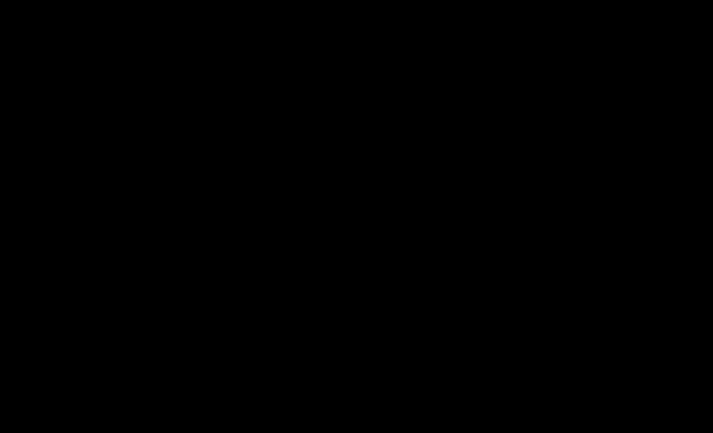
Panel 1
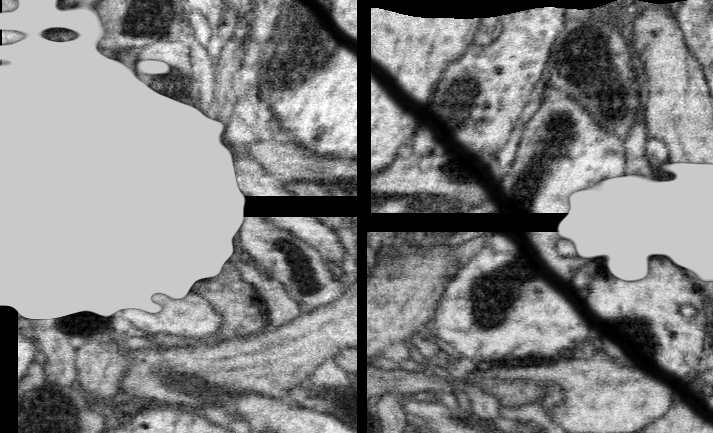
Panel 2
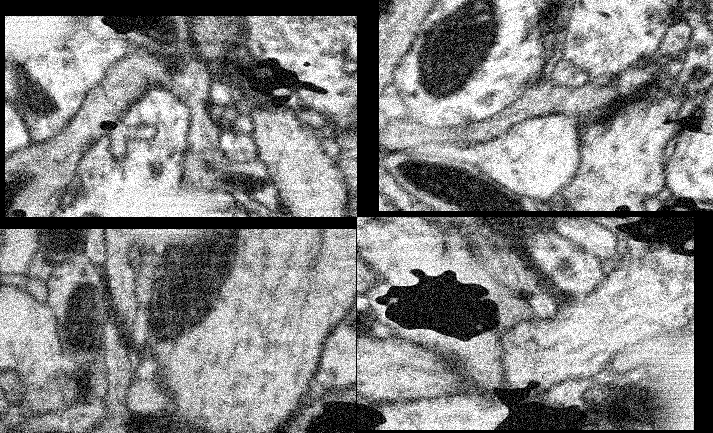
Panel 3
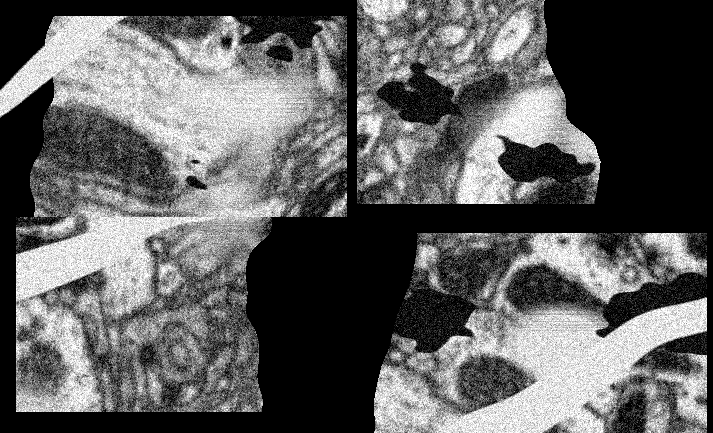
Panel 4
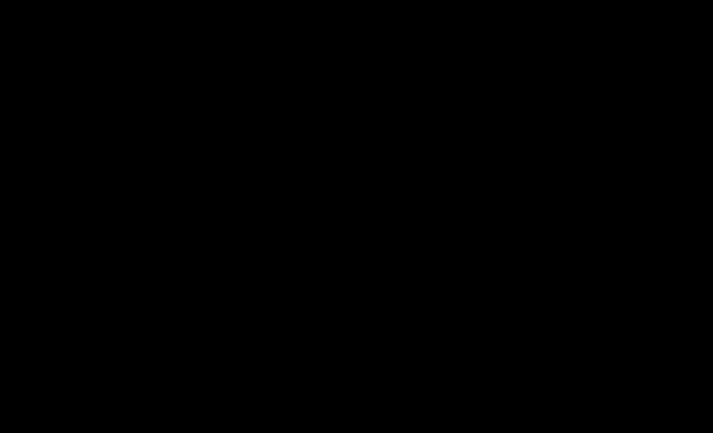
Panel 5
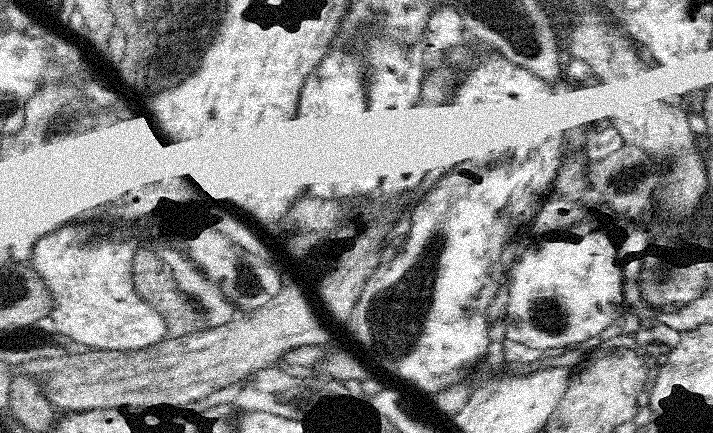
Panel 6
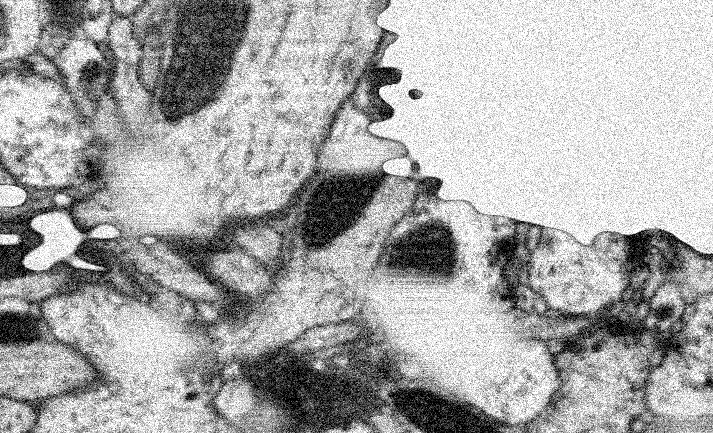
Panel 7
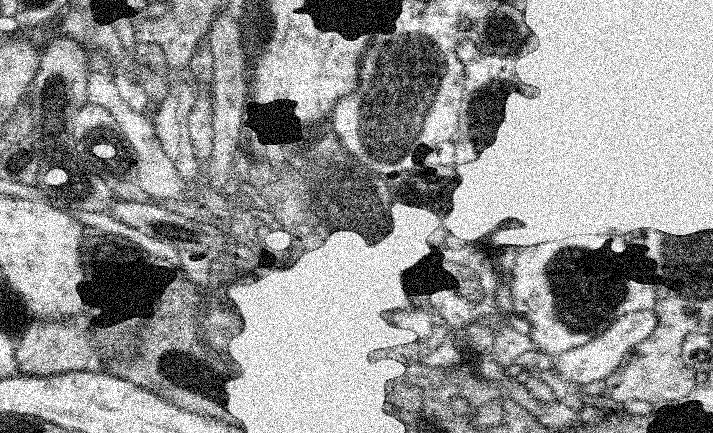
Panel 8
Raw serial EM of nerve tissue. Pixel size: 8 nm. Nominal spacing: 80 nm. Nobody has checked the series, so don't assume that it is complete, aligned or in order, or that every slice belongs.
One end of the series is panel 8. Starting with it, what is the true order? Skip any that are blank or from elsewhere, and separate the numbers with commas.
8, 4, 2, 6, 3, 7

